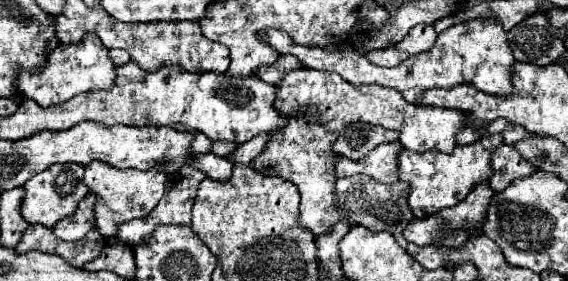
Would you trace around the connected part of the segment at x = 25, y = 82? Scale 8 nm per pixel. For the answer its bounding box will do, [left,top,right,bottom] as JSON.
[17,34,115,108]

